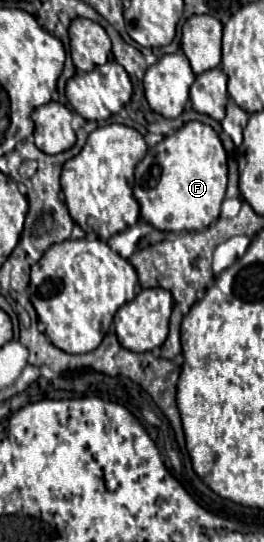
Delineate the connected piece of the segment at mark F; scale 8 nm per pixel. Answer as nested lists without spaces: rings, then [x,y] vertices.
[[[189,121],[185,127],[165,137],[159,145],[151,147],[135,169],[133,195],[139,201],[141,217],[161,231],[203,231],[221,213],[221,203],[227,191],[227,153],[219,135],[201,121]]]

